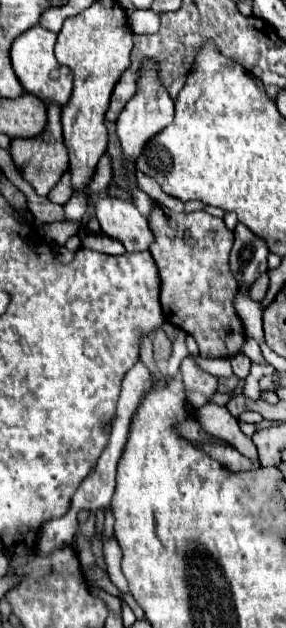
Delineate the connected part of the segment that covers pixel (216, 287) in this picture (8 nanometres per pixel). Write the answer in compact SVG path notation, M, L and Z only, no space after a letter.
M156 203L148 219L150 229L154 231L154 243L150 253L160 271L160 303L164 317L170 325L192 335L200 347L200 355L208 359L216 357L234 357L242 351L244 345L244 325L234 309L234 297L238 293L238 283L230 271L230 249L234 243L234 233L224 225L220 217L212 217L206 211L198 213L172 213L168 207Z

